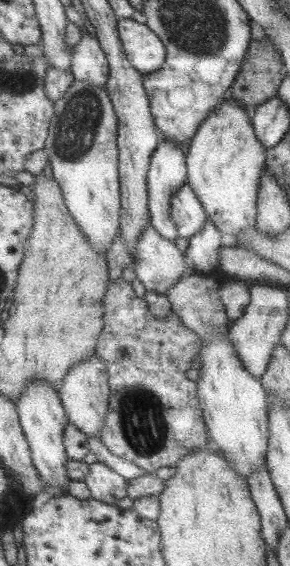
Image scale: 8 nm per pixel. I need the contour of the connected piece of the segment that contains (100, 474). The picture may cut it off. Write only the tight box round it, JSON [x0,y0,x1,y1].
[85,461,131,504]

